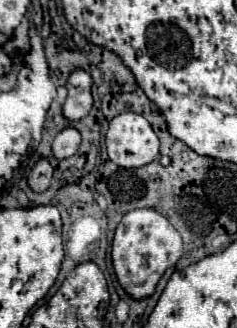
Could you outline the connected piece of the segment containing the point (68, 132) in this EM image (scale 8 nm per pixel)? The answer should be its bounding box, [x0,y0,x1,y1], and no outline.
[52,127,80,159]

